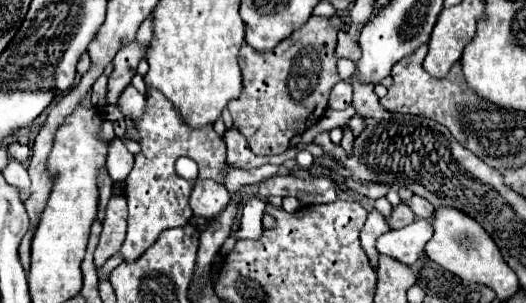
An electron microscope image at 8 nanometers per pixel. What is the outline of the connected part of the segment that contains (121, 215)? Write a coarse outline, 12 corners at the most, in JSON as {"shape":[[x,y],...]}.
{"shape":[[113,193],[107,203],[95,267],[121,249],[127,229],[127,201]]}

